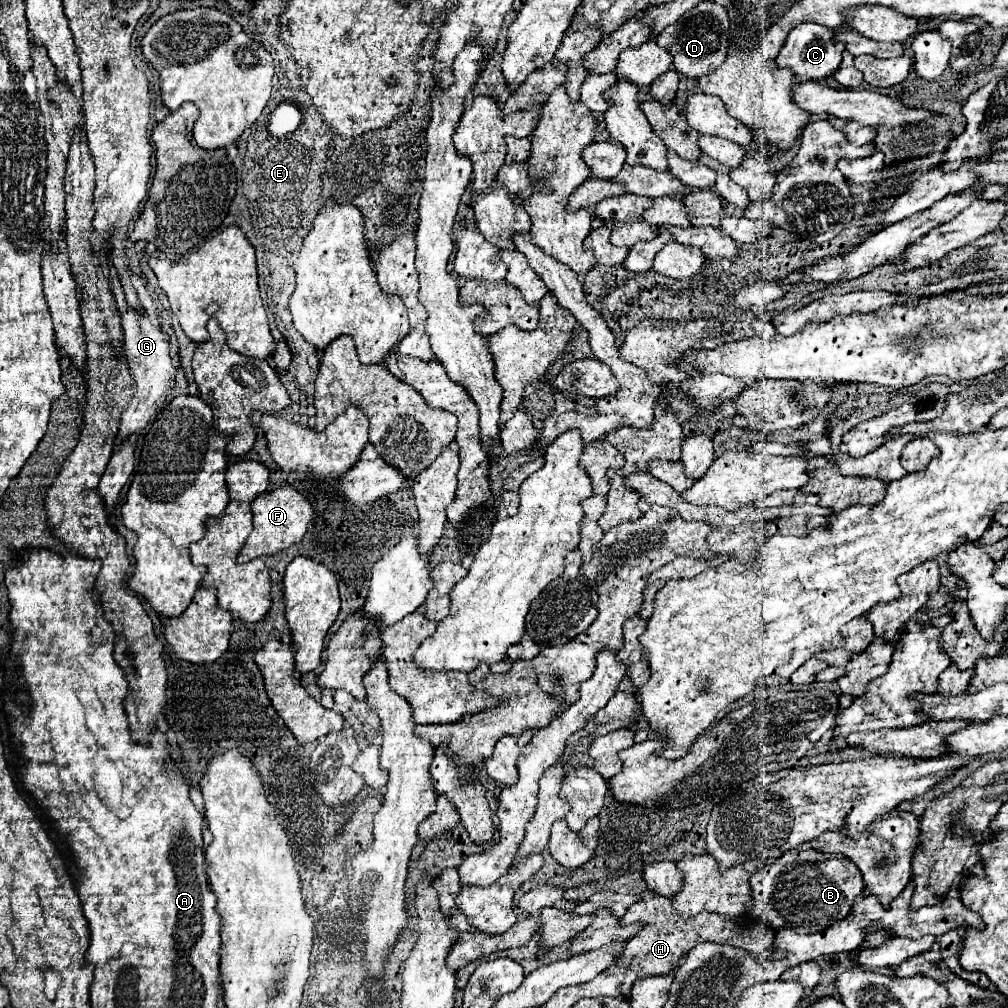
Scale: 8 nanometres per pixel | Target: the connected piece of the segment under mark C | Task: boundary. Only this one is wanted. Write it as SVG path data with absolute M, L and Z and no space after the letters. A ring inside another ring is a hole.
M814 22L800 24L788 34L776 62L780 64L780 68L788 66L796 74L798 80L820 82L820 80L824 80L824 78L828 78L836 72L836 68L842 62L842 52L846 50L844 42L834 42L834 34L836 32L832 28L826 28L826 26L820 26L820 24L814 24Z

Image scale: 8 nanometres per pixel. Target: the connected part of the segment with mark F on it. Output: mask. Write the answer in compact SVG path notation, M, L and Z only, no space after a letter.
M280 488L280 490L260 494L252 502L252 516L254 516L252 518L254 528L238 554L238 562L250 562L258 556L270 556L270 554L276 554L288 546L300 542L306 534L308 522L312 520L312 506L298 490Z

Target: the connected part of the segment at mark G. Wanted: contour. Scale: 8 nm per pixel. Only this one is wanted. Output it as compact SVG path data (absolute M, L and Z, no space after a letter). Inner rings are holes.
M122 286L112 288L114 298L118 302L118 310L122 316L122 332L124 332L124 354L130 360L130 368L132 368L132 376L136 382L136 392L128 404L128 408L122 412L122 420L120 420L120 432L118 438L126 440L134 434L140 434L142 428L146 428L146 424L156 416L158 408L168 400L170 390L174 386L174 366L170 362L170 350L168 350L168 334L164 332L162 326L154 326L148 318L148 314L142 310L132 308L122 292Z

